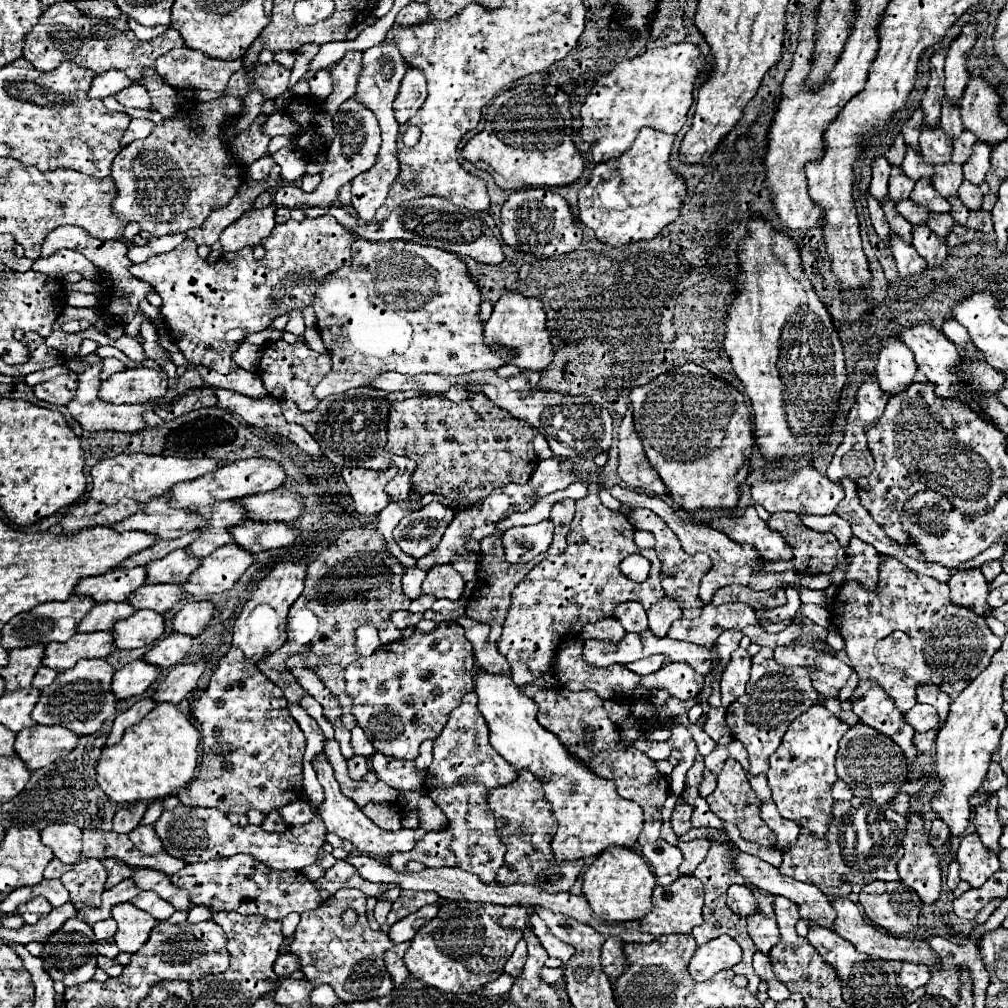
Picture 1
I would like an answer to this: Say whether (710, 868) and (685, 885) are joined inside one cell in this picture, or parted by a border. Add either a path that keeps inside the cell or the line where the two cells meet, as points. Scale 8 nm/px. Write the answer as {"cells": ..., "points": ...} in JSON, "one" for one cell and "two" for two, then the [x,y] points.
{"cells":"two","points":[[693,875],[697,876],[701,880]]}

